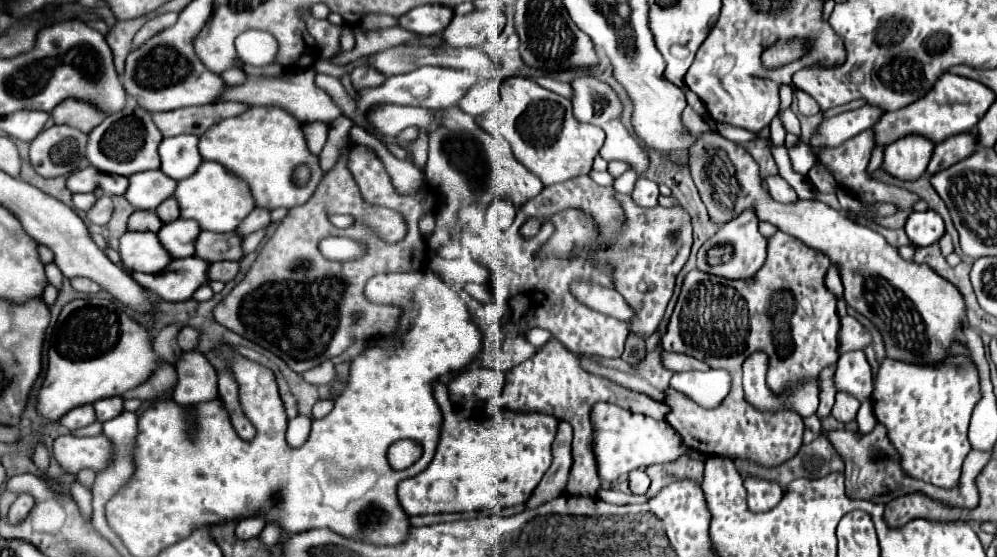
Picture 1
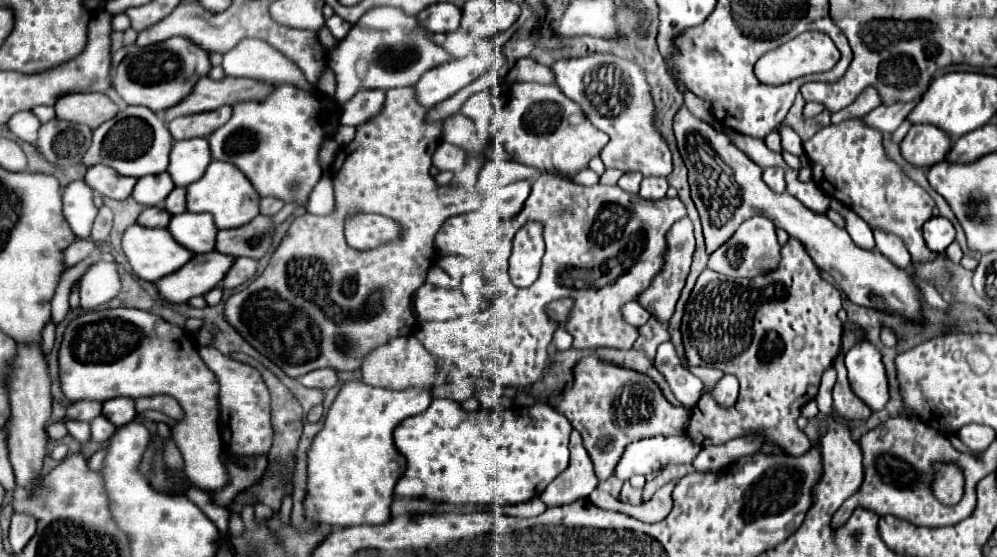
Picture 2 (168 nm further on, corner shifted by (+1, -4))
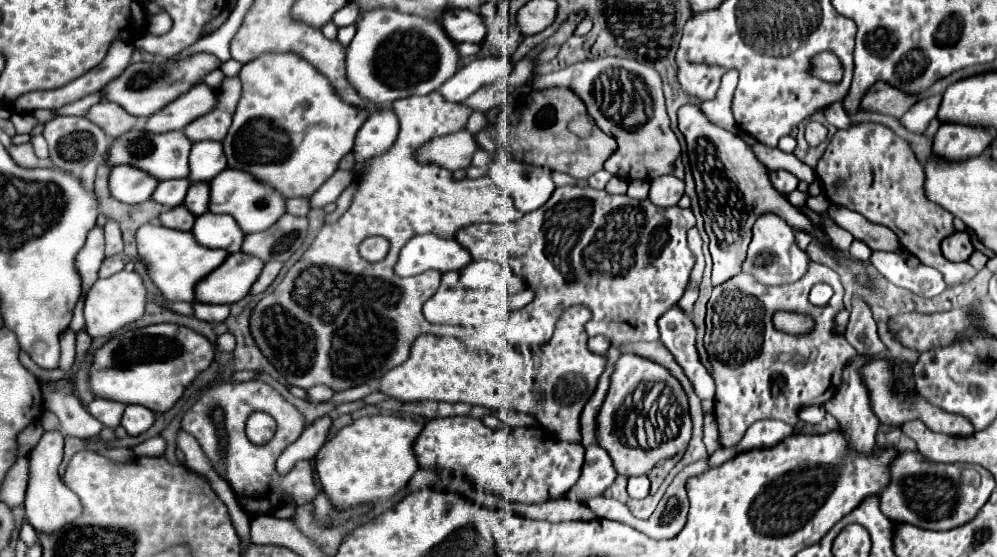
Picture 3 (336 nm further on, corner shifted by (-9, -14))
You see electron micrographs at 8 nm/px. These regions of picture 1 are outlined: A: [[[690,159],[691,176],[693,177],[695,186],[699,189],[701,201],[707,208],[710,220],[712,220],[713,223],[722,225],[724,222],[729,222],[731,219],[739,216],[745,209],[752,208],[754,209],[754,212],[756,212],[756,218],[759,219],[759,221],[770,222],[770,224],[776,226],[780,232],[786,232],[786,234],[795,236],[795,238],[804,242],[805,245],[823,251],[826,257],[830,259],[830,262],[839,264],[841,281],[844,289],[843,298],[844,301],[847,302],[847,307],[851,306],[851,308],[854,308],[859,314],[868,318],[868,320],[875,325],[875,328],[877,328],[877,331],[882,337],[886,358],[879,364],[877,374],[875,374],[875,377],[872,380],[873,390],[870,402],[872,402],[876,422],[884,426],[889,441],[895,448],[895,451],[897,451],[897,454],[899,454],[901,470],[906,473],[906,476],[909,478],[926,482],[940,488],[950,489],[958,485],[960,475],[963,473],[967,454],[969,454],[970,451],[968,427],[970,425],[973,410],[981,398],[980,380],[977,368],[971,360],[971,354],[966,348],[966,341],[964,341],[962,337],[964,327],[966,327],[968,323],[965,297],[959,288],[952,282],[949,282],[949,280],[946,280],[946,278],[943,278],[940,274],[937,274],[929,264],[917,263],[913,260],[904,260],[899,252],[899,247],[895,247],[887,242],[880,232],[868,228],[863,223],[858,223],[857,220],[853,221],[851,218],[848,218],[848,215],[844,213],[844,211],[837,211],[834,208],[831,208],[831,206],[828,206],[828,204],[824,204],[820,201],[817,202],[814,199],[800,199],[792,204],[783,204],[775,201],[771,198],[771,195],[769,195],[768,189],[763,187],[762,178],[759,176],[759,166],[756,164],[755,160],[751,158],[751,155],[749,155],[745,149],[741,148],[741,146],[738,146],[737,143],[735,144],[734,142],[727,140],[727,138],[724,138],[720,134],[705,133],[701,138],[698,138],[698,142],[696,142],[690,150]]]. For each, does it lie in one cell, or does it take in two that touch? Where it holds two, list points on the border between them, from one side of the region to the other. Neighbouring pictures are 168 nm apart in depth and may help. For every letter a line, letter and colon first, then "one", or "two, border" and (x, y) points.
A: two, border (965, 345), (957, 344), (942, 364), (920, 365), (886, 357)

